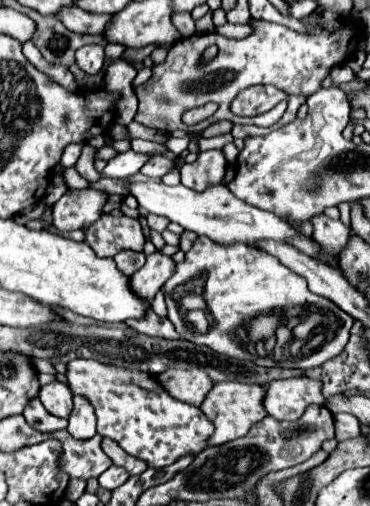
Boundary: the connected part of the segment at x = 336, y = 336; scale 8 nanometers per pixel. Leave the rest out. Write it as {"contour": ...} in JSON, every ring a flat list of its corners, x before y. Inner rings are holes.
{"contour":[[200,236,192,250,186,252,184,262,176,266,176,272,172,278,164,284,166,288,166,304,168,304,168,318,176,326,178,334,184,340,190,340,194,344,204,344,212,348,214,352,240,358,240,360,252,360,260,366,282,366,282,368,300,368,300,370,310,370,316,366,322,366,330,358,338,356,344,346,348,344,350,328,354,324,354,318,346,312,342,312,332,300,326,300,324,296,318,296,310,292,306,280,298,276,296,272,290,272,276,256,270,256,268,252,262,252,254,246,246,244,232,244,232,246,222,246,212,242,206,236],[190,280,202,280,204,282,204,300,208,304,208,318,210,318,210,328,206,334,194,332,192,326,184,320,184,316,178,310,178,304,174,302,172,292,174,288,190,282],[262,314,276,316,276,320,286,320,290,322,290,316,294,318,294,324,300,324,308,318,314,318,316,324,310,332,310,336,300,342,300,346,286,344,280,350,280,356,272,354,262,358,256,352,256,342,250,336,250,322,256,320]]}

